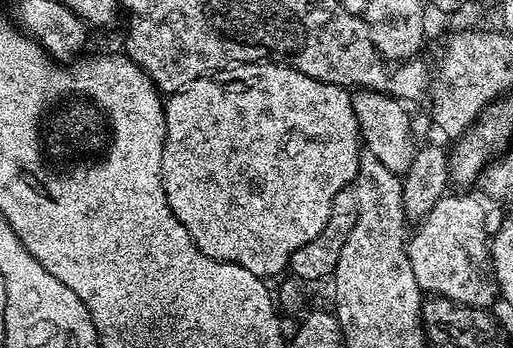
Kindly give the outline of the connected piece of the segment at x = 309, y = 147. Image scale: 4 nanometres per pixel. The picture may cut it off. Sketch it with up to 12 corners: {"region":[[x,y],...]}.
{"region":[[236,64],[163,105],[171,213],[286,273],[354,185],[351,92]]}

